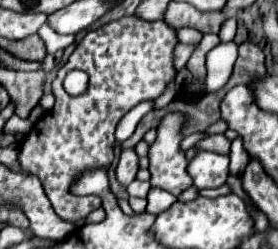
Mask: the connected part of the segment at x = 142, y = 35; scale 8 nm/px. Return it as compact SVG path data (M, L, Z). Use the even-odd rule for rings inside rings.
M124 16L116 22L100 26L96 30L88 30L88 34L76 44L68 62L58 70L58 74L52 82L52 92L56 96L56 104L50 112L46 112L42 118L38 118L34 122L30 132L20 142L18 164L22 170L36 174L40 178L42 188L44 188L48 200L52 202L54 212L60 218L64 218L68 222L82 220L92 210L96 210L96 202L102 202L98 196L74 196L70 192L70 186L82 172L96 170L96 168L108 168L112 164L114 144L116 144L114 132L116 132L118 122L136 104L144 102L144 100L156 100L166 90L166 86L174 80L174 76L176 76L174 48L176 46L178 46L176 30L172 26L166 26L166 22L162 22L162 20L148 22L138 16ZM76 68L84 70L90 76L90 86L82 96L68 96L62 88L62 80L64 80L66 72L76 70Z

